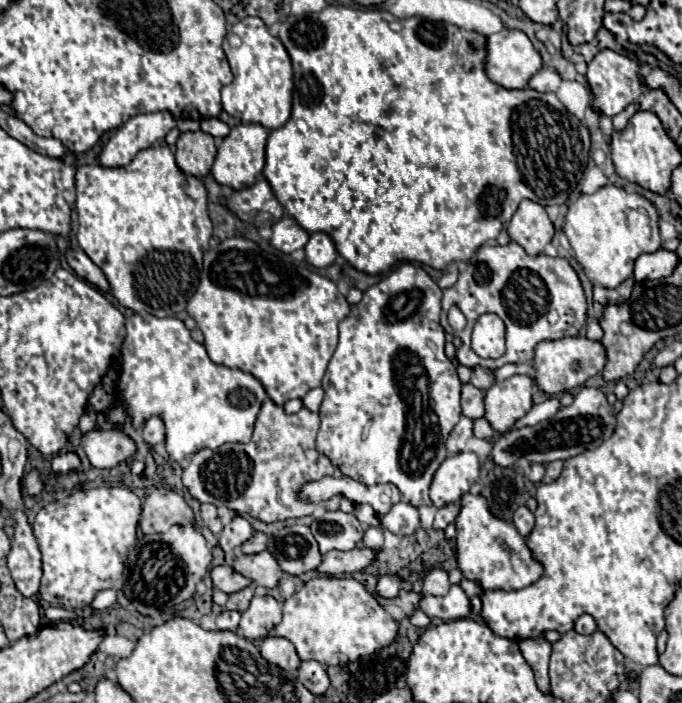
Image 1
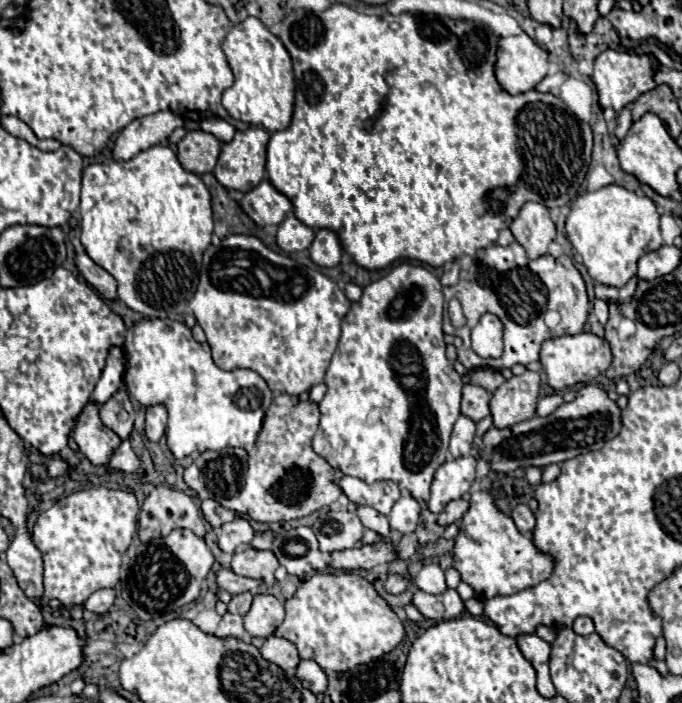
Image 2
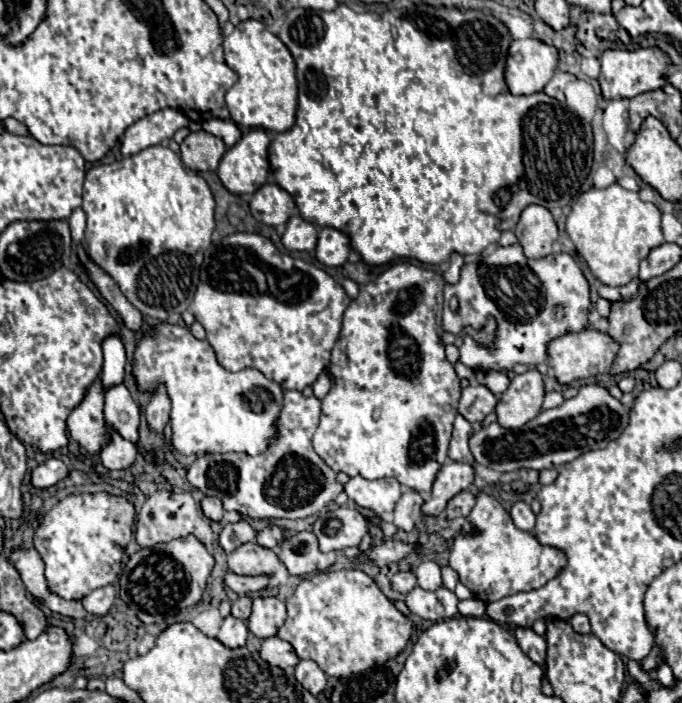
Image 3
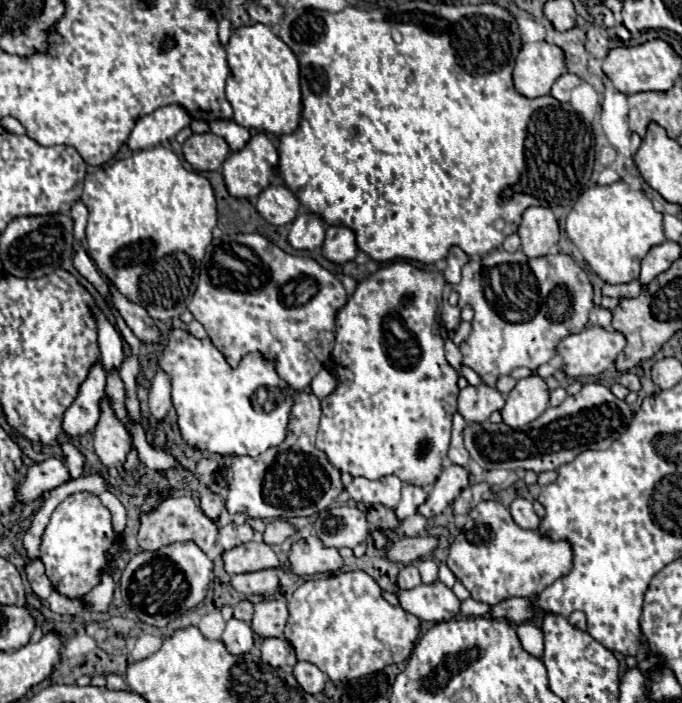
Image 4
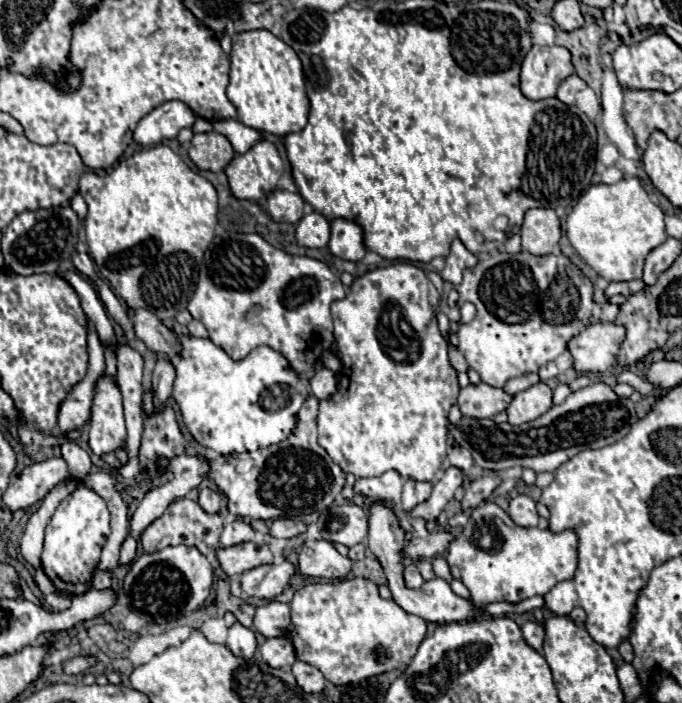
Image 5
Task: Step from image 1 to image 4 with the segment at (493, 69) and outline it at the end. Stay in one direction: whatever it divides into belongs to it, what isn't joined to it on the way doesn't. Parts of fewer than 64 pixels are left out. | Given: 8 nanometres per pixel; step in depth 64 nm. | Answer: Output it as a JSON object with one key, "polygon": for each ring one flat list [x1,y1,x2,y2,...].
{"polygon":[[526,42,516,58,514,86,526,98,546,96,550,94,552,84,566,72,568,68,562,48,548,42]]}

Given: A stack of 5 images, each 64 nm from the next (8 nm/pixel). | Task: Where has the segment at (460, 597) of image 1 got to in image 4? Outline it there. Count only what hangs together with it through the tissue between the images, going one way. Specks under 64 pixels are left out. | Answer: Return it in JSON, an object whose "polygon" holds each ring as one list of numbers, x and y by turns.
{"polygon":[[440,580,434,584,420,584,412,590,402,590,396,586,396,596,406,612,434,624,452,620,460,614,460,600]]}

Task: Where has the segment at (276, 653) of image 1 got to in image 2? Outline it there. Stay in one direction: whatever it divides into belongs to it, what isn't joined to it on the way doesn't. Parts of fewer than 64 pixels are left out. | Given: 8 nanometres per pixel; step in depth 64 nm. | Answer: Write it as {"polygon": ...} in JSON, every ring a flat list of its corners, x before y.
{"polygon":[[268,636,264,640,264,646,260,648,260,652,262,652,264,660,278,664,282,670,296,668,300,662,296,646,284,638,278,638,278,636]]}

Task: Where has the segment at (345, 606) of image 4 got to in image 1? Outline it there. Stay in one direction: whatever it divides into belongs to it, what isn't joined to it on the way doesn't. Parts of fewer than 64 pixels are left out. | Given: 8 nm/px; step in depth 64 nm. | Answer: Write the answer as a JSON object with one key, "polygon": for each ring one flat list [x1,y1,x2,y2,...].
{"polygon":[[312,578,284,602,282,612,282,622,268,634,288,638,300,660,316,660,322,666,346,666,390,646,398,636,398,622,354,578]]}

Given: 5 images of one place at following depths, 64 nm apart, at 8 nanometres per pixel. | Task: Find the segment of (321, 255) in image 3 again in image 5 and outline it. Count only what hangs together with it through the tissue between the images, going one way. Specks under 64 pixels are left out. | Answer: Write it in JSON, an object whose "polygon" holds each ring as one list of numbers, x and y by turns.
{"polygon":[[334,218,330,222,330,228,332,228,332,238,328,246,334,256,352,262,358,262,366,256,368,248,364,242,364,230,356,222]]}

